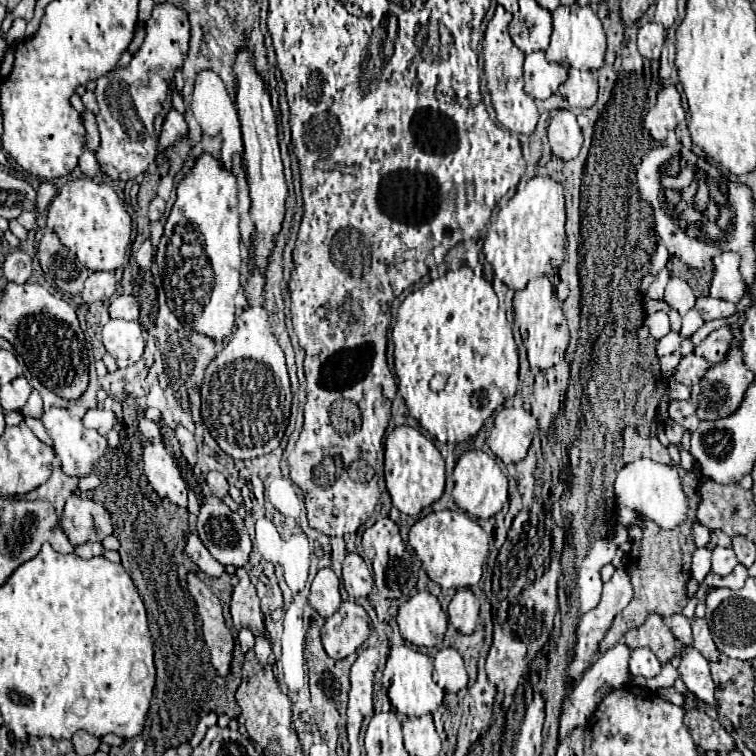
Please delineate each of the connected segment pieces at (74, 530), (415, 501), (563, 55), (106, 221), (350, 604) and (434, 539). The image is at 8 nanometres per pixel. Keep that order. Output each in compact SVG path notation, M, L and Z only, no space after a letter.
M71 495L65 503L61 527L73 545L83 545L85 541L103 541L113 533L111 515L107 509L77 495Z
M397 427L385 439L385 483L393 505L405 515L419 515L425 507L441 499L445 487L445 461L439 449L421 431Z
M563 5L553 11L553 35L551 45L545 51L549 61L561 63L565 67L575 67L581 71L597 71L605 65L605 51L607 51L607 35L603 29L601 19L589 5Z
M89 177L71 179L53 197L53 201L49 205L49 211L47 211L47 221L45 223L47 223L47 229L57 233L61 237L61 243L65 247L69 247L89 271L115 271L115 269L123 267L125 253L127 253L127 249L131 245L131 217L129 217L129 213L125 209L125 203L117 197L117 193L115 193L115 189L111 185L95 183Z
M343 601L341 609L333 613L323 629L321 639L329 657L345 659L355 653L369 637L369 615L355 601Z
M437 511L419 519L409 529L409 545L421 559L429 579L441 585L443 589L477 585L489 555L487 533L479 527L477 521L469 519L463 511Z

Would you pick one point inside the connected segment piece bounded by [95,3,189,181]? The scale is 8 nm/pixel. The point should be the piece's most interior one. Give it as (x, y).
(133, 101)

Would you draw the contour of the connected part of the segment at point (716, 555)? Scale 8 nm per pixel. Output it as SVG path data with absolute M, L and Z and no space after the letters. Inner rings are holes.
M715 547L715 549L713 549L711 563L713 563L711 571L713 571L715 575L719 575L719 577L725 577L725 575L729 575L729 573L735 569L735 565L737 565L737 559L735 559L735 553L733 553L733 549Z

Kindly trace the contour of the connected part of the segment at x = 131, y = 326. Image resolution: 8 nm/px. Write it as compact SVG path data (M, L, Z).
M111 319L103 327L103 345L119 367L133 365L141 359L145 349L143 329L137 321Z

